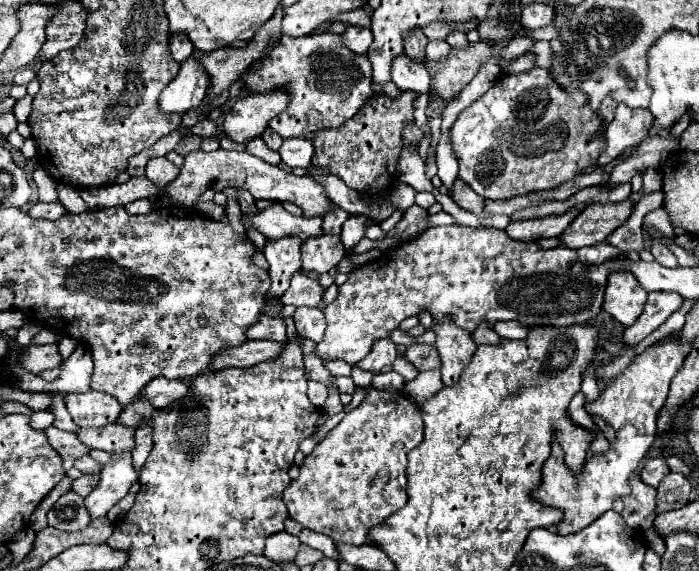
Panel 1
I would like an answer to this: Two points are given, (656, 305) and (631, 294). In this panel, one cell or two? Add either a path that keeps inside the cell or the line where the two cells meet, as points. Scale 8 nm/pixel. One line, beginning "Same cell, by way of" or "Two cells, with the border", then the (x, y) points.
Two cells, with the border (623, 328), (632, 326), (637, 321), (637, 318), (641, 316), (644, 310), (645, 302), (648, 298), (648, 293)

